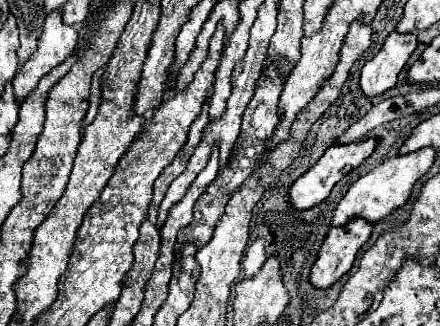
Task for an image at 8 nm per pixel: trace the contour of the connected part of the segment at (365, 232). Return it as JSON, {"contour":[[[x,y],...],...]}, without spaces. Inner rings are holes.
{"contour":[[[352,219],[346,225],[332,227],[312,267],[312,285],[326,289],[344,273],[348,273],[356,259],[356,253],[370,239],[370,235],[372,223],[366,219]]]}

